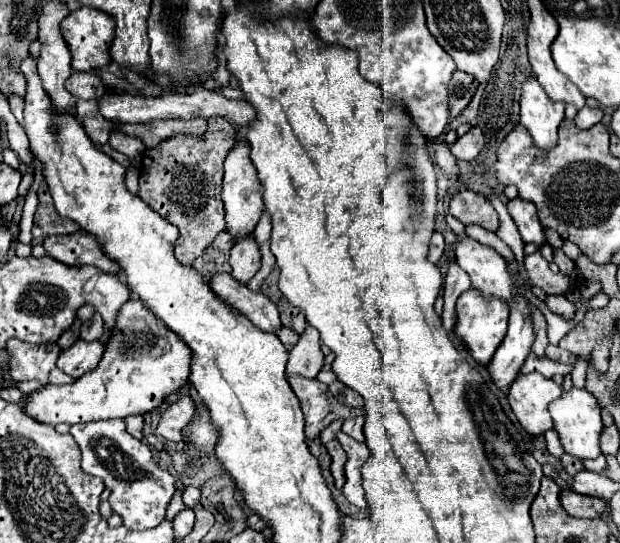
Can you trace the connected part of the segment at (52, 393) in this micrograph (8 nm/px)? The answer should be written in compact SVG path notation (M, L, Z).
M130 299L118 315L118 325L106 341L104 357L98 369L82 375L72 385L46 385L30 393L22 405L24 413L38 423L88 423L100 419L124 419L128 415L142 415L156 409L162 401L184 387L190 375L190 349L158 321L142 301Z

